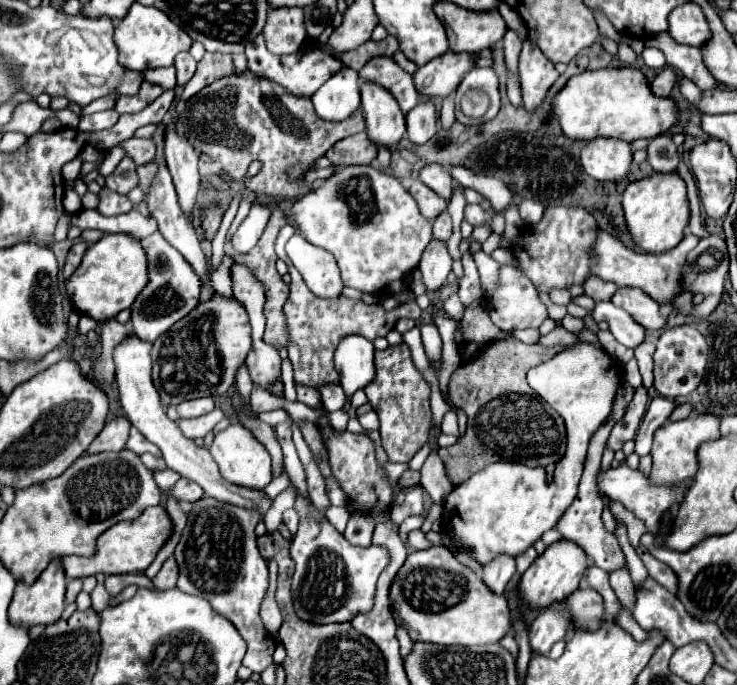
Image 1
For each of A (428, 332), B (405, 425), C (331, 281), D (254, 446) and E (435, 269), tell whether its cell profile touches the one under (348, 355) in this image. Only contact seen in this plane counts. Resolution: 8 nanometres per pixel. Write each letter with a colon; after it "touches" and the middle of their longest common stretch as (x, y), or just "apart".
A: apart
B: touches (375, 370)
C: apart
D: apart
E: apart

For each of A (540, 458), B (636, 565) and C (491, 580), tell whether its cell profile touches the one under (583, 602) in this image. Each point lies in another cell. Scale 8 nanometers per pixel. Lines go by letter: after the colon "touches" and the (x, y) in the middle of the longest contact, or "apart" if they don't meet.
A: apart
B: apart
C: apart

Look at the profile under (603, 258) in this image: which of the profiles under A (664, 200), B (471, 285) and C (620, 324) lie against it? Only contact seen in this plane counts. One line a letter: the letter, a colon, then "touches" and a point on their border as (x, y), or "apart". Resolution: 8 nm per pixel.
A: touches (666, 250)
B: apart
C: apart

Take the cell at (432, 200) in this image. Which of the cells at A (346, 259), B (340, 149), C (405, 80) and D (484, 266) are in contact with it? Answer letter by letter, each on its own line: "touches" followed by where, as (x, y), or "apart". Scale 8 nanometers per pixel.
A: touches (418, 206)
B: apart
C: apart
D: apart

